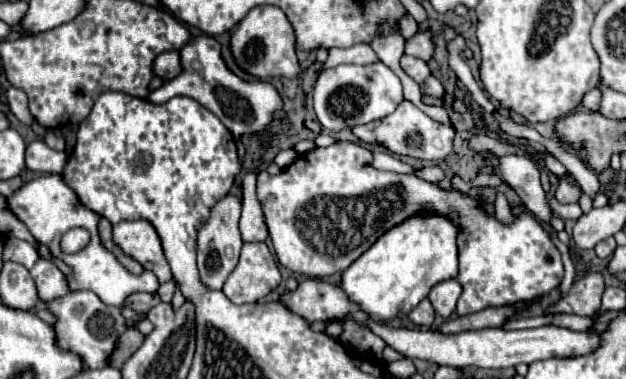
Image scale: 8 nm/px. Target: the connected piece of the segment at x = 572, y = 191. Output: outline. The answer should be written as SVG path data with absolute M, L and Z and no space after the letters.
M569 172L565 176L559 176L559 186L555 190L555 198L561 204L573 204L573 202L577 202L579 194L581 194L581 188L575 184L575 178Z

